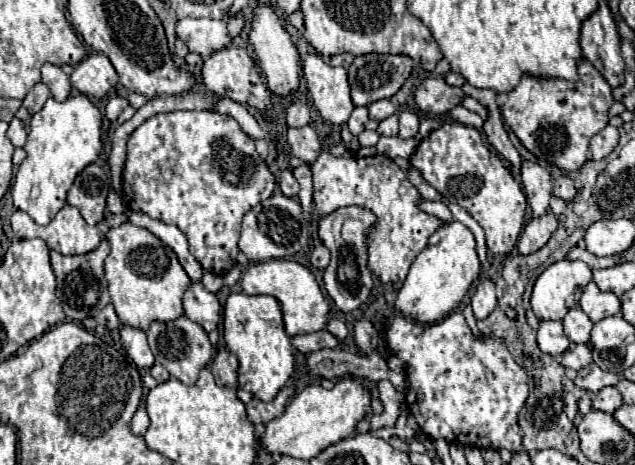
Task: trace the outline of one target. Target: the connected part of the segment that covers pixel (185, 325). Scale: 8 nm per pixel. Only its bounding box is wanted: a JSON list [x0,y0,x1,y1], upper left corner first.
[146,315,214,385]

